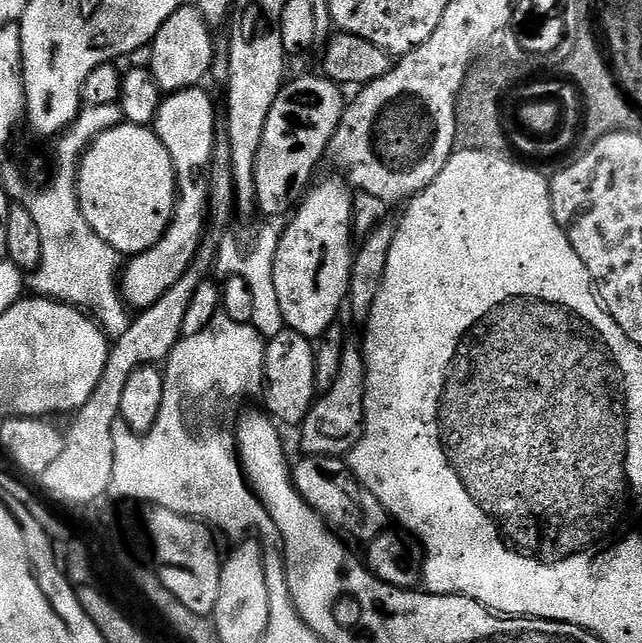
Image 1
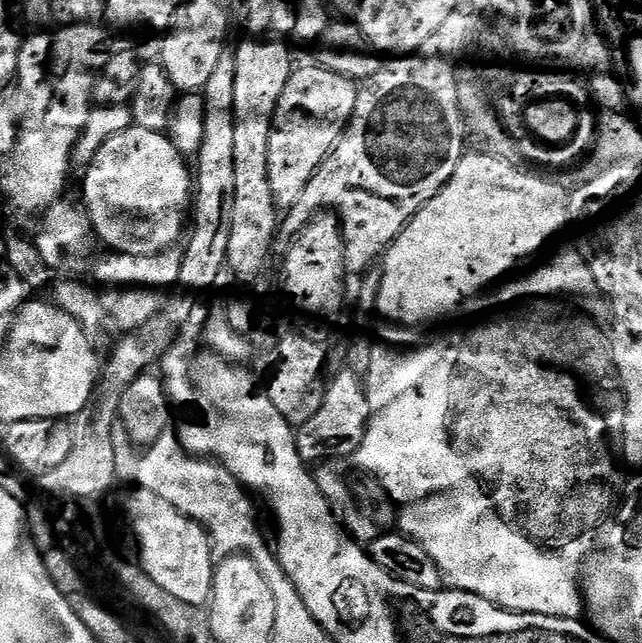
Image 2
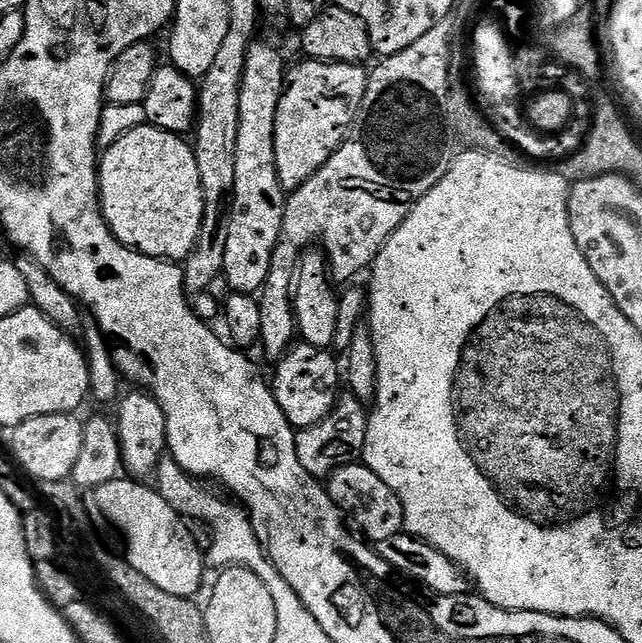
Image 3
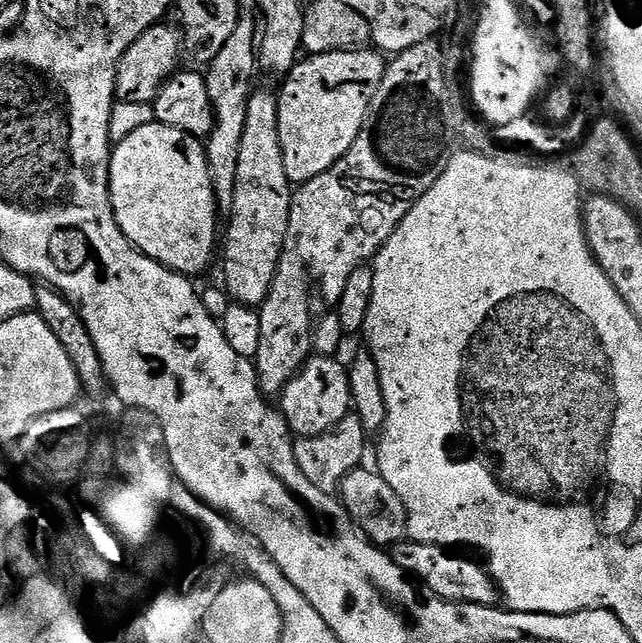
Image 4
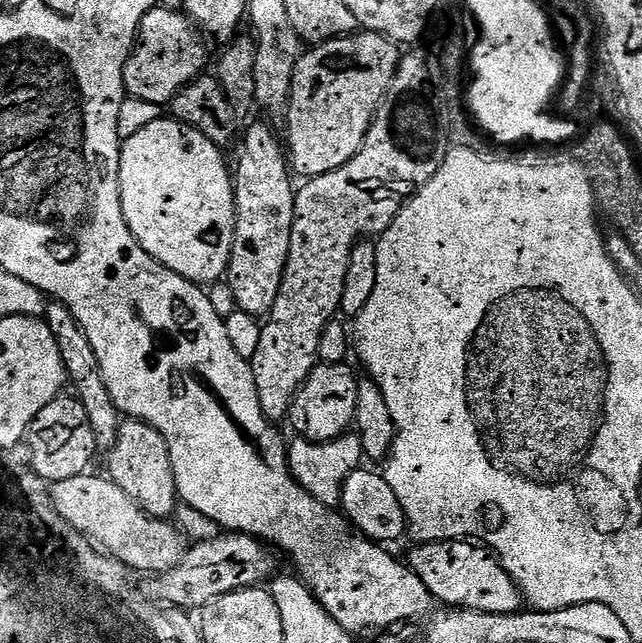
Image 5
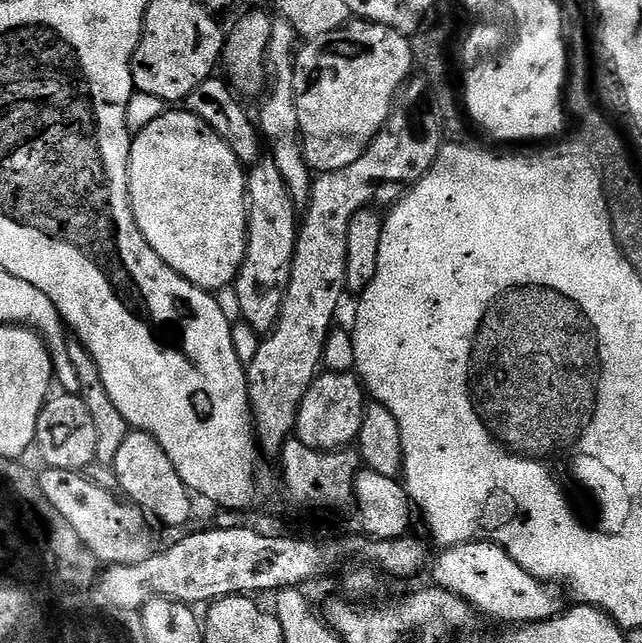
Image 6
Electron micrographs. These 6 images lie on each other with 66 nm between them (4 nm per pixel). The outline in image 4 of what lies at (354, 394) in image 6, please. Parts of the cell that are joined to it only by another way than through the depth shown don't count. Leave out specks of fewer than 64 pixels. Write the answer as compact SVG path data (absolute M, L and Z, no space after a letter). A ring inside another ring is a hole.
M309 356L300 367L300 372L280 393L278 411L288 423L288 429L297 437L320 436L323 432L330 432L334 426L338 426L338 422L342 422L342 418L353 411L350 378L345 361L340 361L336 356Z

